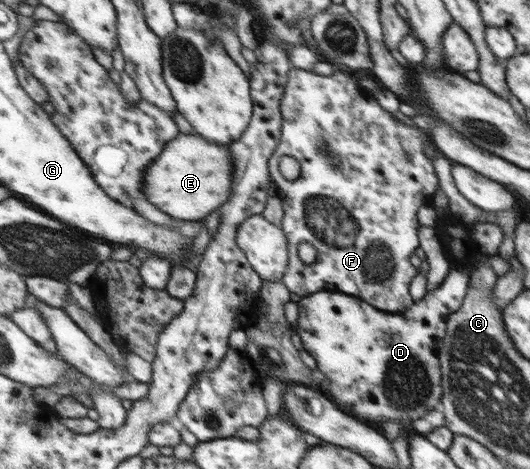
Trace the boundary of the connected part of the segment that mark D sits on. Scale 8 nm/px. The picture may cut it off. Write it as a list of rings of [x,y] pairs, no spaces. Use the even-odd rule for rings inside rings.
[[[453,266],[440,286],[428,291],[423,299],[414,300],[413,307],[404,312],[381,311],[366,301],[341,292],[318,291],[302,297],[298,302],[298,323],[294,328],[303,342],[303,349],[315,359],[331,383],[321,385],[321,391],[339,408],[367,423],[383,423],[392,419],[423,417],[433,408],[441,410],[441,371],[439,371],[439,343],[447,333],[447,321],[453,308],[464,303],[472,266]]]

